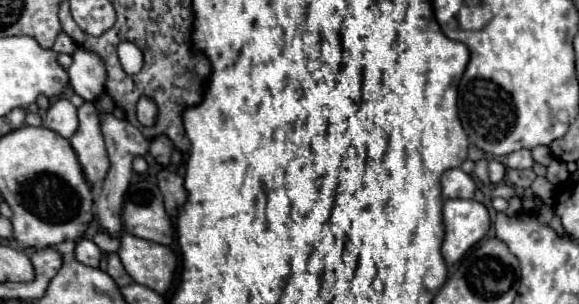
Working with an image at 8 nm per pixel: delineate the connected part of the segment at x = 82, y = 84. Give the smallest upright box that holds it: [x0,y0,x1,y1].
[67,46,107,100]

